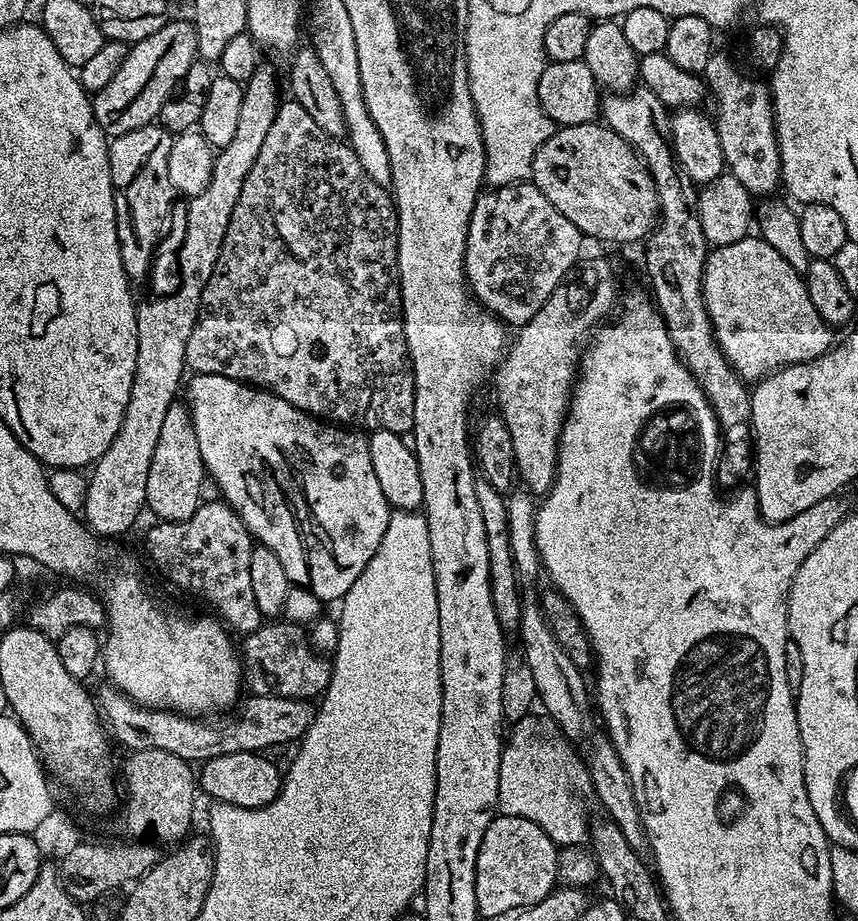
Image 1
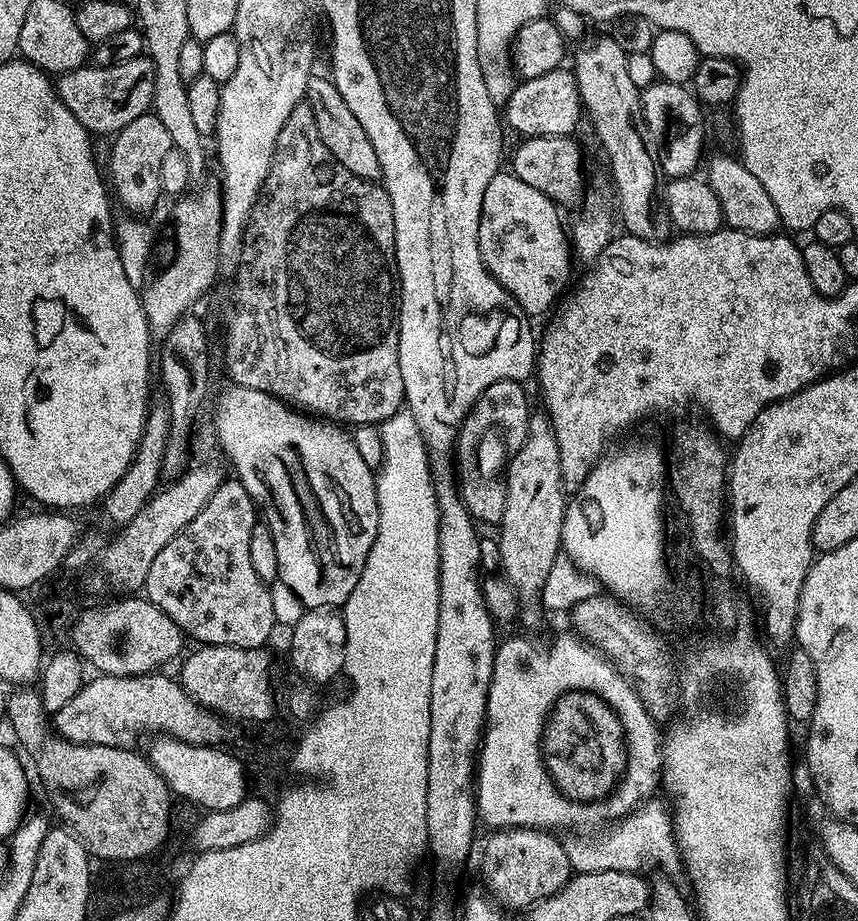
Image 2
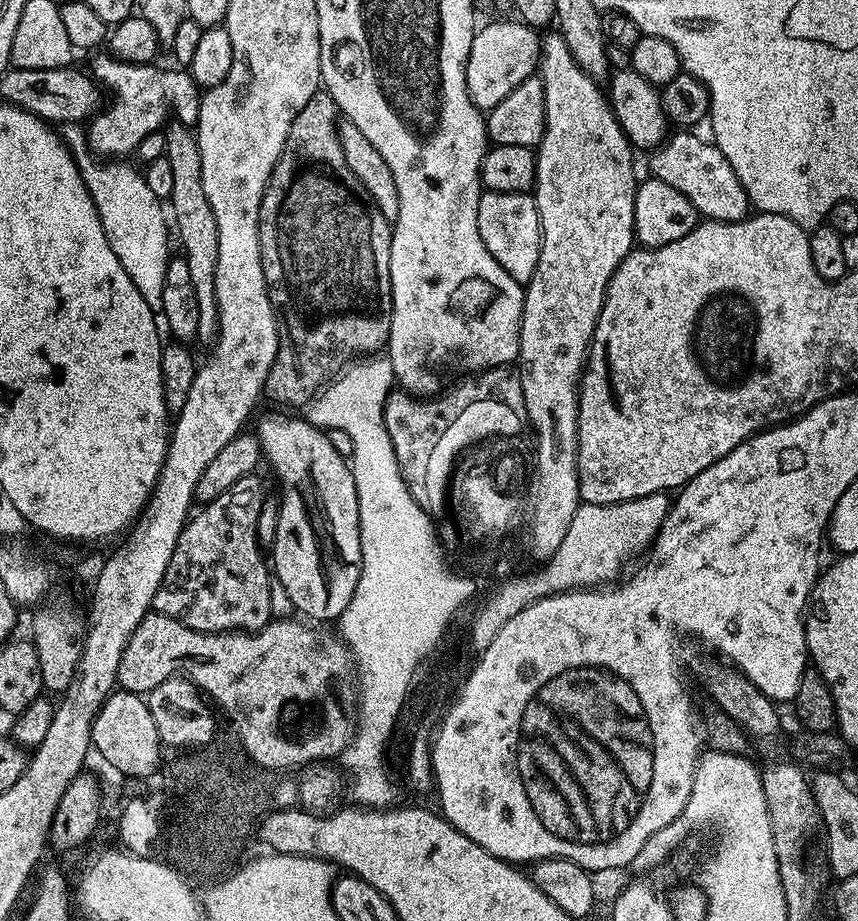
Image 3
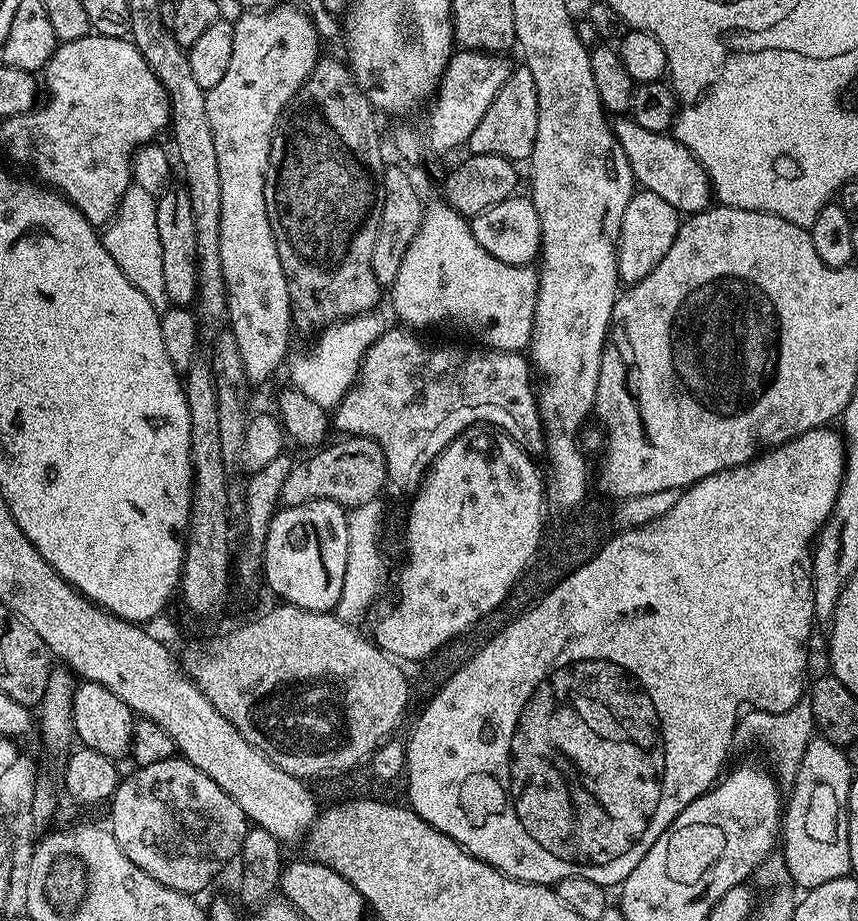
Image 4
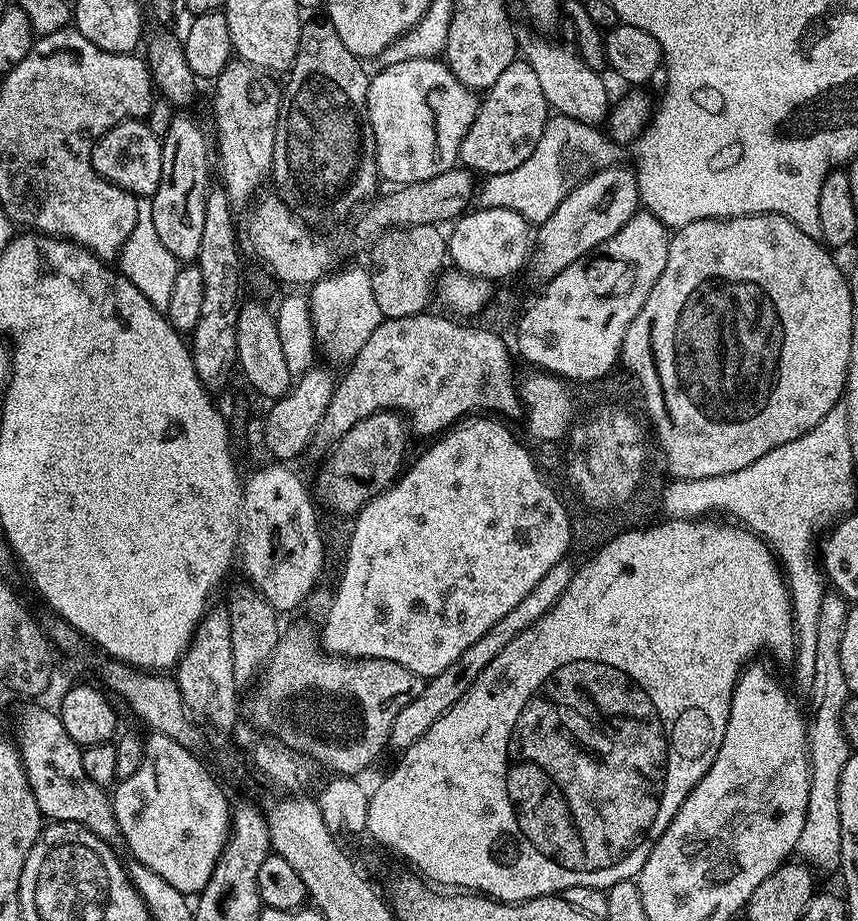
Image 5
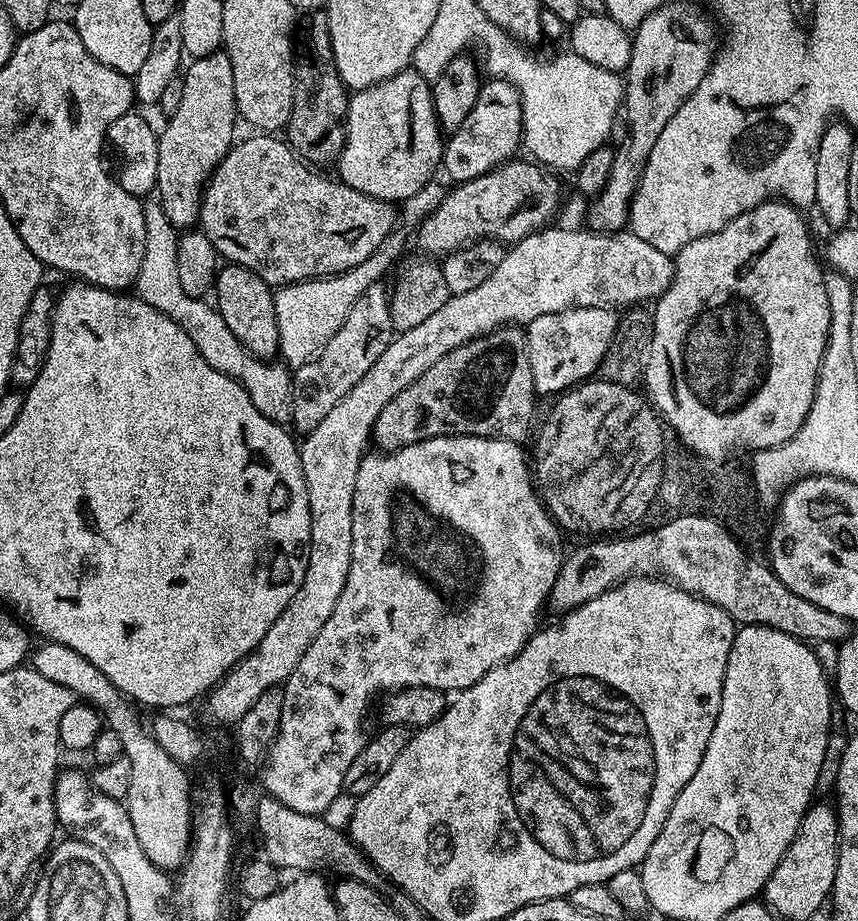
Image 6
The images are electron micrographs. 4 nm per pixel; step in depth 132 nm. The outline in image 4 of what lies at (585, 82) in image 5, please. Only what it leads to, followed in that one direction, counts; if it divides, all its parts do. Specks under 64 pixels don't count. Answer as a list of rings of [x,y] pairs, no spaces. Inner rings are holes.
[[[631,118],[617,120],[620,121],[613,123],[613,132],[630,162],[633,181],[643,191],[658,194],[658,198],[666,198],[666,202],[670,202],[670,206],[674,206],[681,214],[702,212],[713,203],[714,193],[708,171],[675,135],[642,130],[642,126],[635,124]]]

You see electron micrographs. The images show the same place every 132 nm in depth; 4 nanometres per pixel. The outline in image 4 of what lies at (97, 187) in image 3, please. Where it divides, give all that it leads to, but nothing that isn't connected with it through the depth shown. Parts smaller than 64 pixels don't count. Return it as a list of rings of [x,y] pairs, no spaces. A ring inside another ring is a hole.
[[[130,186],[120,200],[116,219],[107,225],[102,239],[110,258],[122,270],[125,278],[131,282],[158,310],[169,307],[166,290],[166,274],[162,270],[162,242],[158,242],[158,214],[156,213],[157,197],[151,192]]]

